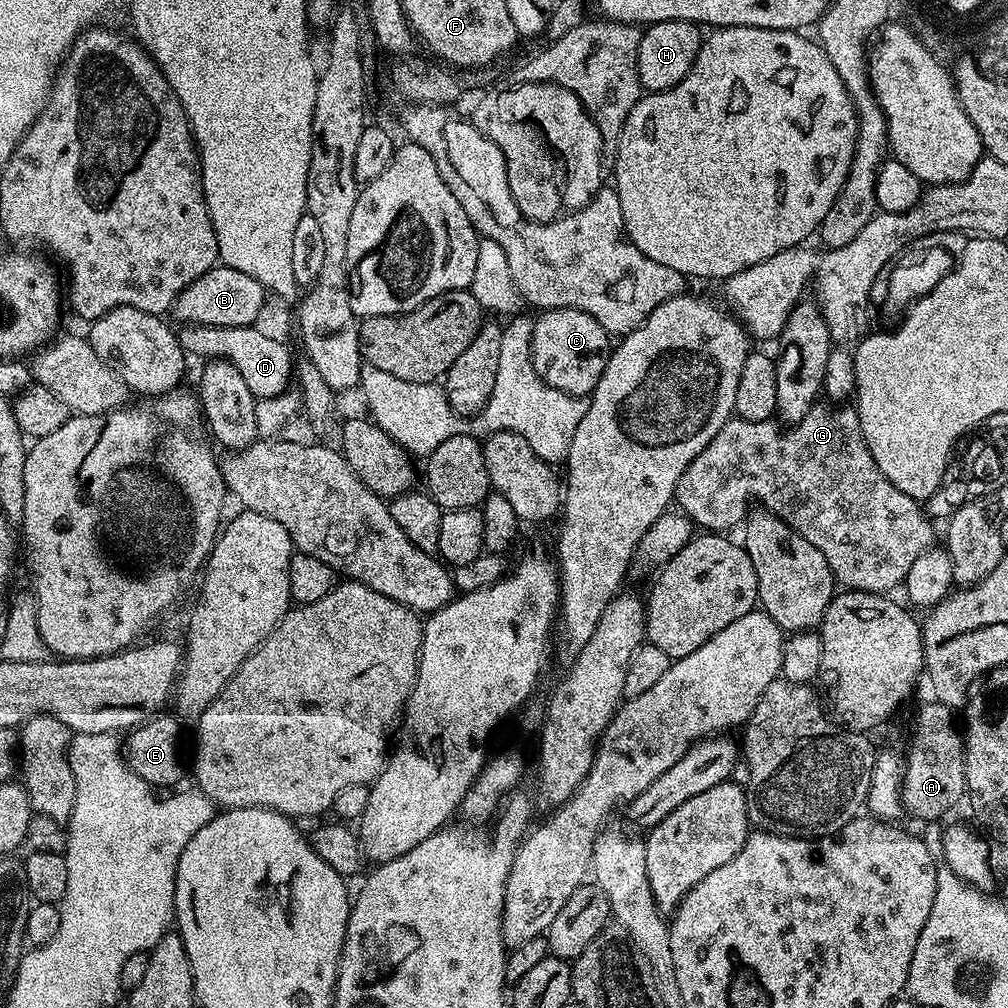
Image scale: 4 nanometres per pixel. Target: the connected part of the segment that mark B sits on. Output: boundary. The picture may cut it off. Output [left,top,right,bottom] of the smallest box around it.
[174,266,266,328]

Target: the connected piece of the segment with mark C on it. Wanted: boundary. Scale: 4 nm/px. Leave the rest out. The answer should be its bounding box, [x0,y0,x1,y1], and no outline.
[532,308,610,397]

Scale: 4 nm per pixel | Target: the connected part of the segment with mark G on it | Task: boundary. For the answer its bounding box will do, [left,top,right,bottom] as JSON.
[674,402,934,594]

